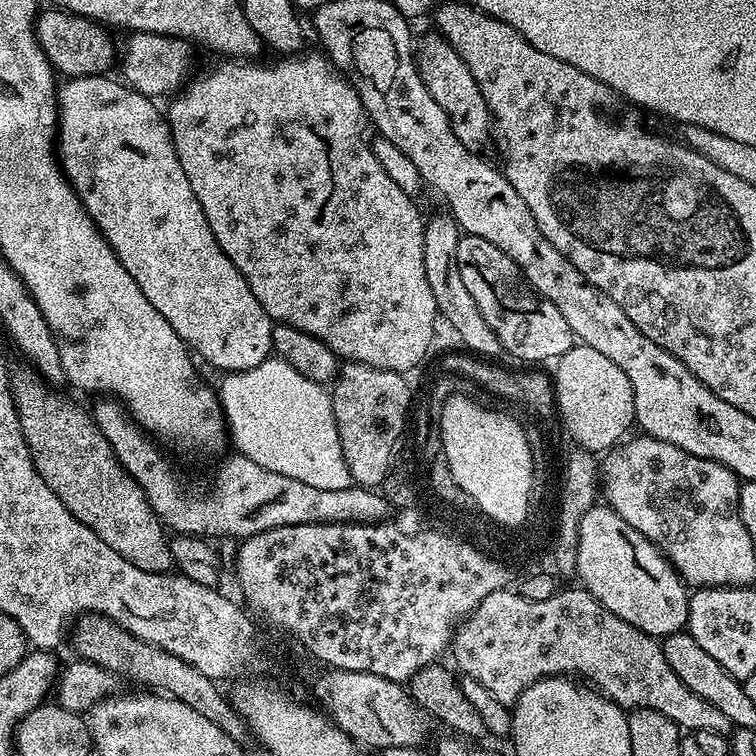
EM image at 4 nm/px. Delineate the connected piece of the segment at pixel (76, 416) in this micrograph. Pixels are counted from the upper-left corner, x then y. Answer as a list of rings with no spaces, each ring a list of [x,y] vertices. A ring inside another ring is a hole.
[[[13,367],[10,372],[10,383],[12,385],[12,401],[18,414],[18,422],[22,430],[22,438],[30,450],[30,458],[46,486],[62,498],[62,506],[70,510],[72,517],[78,522],[85,524],[110,550],[114,550],[130,566],[138,566],[138,570],[146,570],[150,574],[171,573],[174,565],[170,546],[168,545],[170,536],[166,531],[164,524],[154,514],[146,494],[138,482],[125,468],[120,465],[114,450],[100,430],[96,426],[95,420],[87,411],[84,412],[76,404],[71,404],[64,396],[59,396],[59,391],[53,390],[40,377],[39,372],[31,367],[24,368]]]

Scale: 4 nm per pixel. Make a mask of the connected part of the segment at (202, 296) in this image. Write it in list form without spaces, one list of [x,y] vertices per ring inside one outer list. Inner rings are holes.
[[[107,75],[77,76],[65,79],[59,85],[58,159],[64,170],[64,175],[72,183],[72,188],[83,202],[84,209],[96,224],[96,228],[106,238],[106,242],[114,250],[114,254],[118,254],[118,262],[122,262],[122,266],[126,266],[126,274],[130,274],[130,278],[134,278],[134,282],[138,282],[138,290],[142,290],[142,294],[146,294],[146,298],[150,298],[150,306],[154,306],[154,310],[158,310],[158,314],[162,314],[162,318],[166,318],[166,322],[170,322],[170,326],[174,326],[174,334],[178,334],[178,338],[182,338],[182,342],[187,344],[201,361],[204,359],[206,363],[221,368],[221,373],[224,374],[245,372],[258,366],[273,355],[272,325],[274,321],[266,314],[266,310],[262,310],[262,302],[258,302],[258,298],[254,298],[254,290],[250,290],[250,286],[246,286],[246,278],[242,278],[238,266],[234,266],[234,262],[230,262],[230,258],[226,258],[222,246],[218,246],[218,238],[214,238],[214,234],[206,222],[206,214],[202,214],[202,206],[198,206],[198,198],[194,198],[194,190],[190,190],[190,181],[186,178],[176,157],[176,148],[172,144],[172,130],[168,127],[165,113],[161,109],[159,112],[152,105],[155,103],[149,97],[138,94],[119,79],[116,79],[117,81],[108,79],[112,78]]]

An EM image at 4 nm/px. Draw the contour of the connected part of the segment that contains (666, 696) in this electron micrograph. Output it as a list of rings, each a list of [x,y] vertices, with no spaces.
[[[575,587],[568,588],[565,592],[564,589],[557,590],[542,602],[522,598],[516,590],[501,590],[490,594],[457,627],[450,645],[450,656],[456,659],[455,667],[460,667],[467,679],[486,686],[486,690],[490,690],[490,694],[494,694],[498,702],[509,706],[515,704],[516,699],[531,684],[544,676],[575,674],[622,709],[658,710],[658,714],[666,714],[670,722],[692,734],[698,730],[711,730],[713,734],[728,736],[733,731],[732,720],[726,718],[722,710],[710,706],[706,698],[698,698],[698,694],[694,694],[694,690],[685,686],[682,678],[678,678],[678,674],[670,670],[661,641],[657,637],[646,635],[642,630],[630,626],[630,622],[622,622],[622,618],[610,614],[610,610],[606,610],[606,606],[602,606],[602,602],[598,602],[598,598],[591,596],[585,588]]]

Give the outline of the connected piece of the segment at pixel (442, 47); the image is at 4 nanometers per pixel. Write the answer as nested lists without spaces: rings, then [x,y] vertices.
[[[431,34],[424,41],[419,41],[414,52],[416,66],[420,70],[420,77],[430,90],[430,98],[442,106],[446,118],[450,122],[452,132],[472,152],[483,153],[484,147],[489,147],[492,134],[492,115],[486,106],[486,98],[482,98],[482,90],[478,90],[478,82],[474,82],[474,74],[470,74],[470,66],[458,58],[454,46],[439,34]]]

